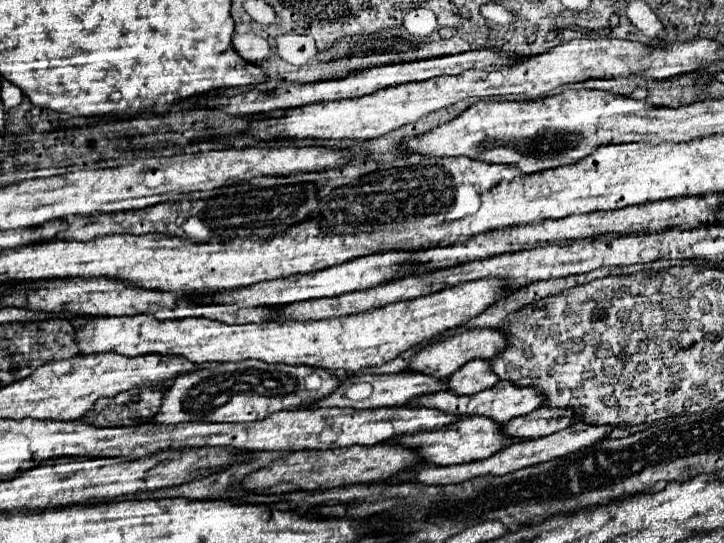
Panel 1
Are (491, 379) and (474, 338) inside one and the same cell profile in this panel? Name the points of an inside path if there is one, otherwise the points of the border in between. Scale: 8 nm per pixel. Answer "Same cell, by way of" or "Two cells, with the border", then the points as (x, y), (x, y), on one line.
Two cells, with the border (448, 378), (455, 371), (463, 367), (465, 363), (473, 359), (490, 360)

